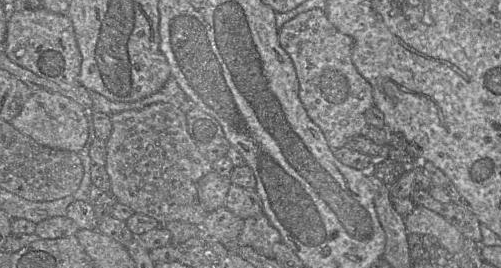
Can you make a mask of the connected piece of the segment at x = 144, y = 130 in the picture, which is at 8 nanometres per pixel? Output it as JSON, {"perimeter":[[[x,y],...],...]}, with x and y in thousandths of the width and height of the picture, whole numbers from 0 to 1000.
{"perimeter":[[[317,381],[220,437],[224,489],[212,526],[210,631],[234,757],[309,813],[319,840],[365,825],[403,847],[415,795],[397,754],[393,690],[425,627],[375,493],[371,422],[339,384]]]}

